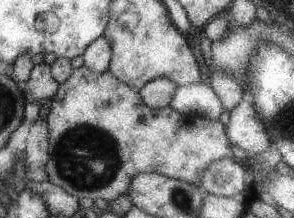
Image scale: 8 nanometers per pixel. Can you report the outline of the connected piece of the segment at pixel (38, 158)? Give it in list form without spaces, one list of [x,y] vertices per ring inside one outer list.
[[[36,119],[25,139],[22,150],[25,153],[24,158],[24,176],[30,182],[46,182],[46,162],[48,160],[48,132],[46,122]]]

